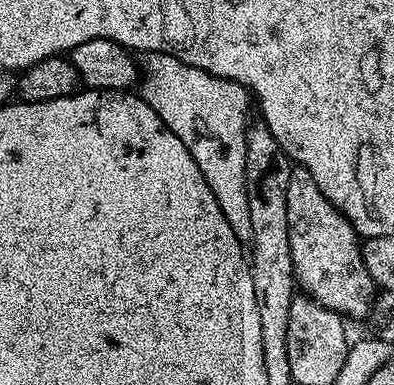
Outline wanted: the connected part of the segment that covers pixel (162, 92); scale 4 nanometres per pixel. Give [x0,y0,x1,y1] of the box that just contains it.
[141,53,251,243]

